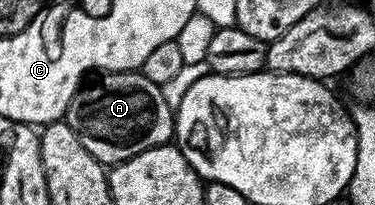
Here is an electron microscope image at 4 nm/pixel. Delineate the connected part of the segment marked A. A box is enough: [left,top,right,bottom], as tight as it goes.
[64,74,174,164]

